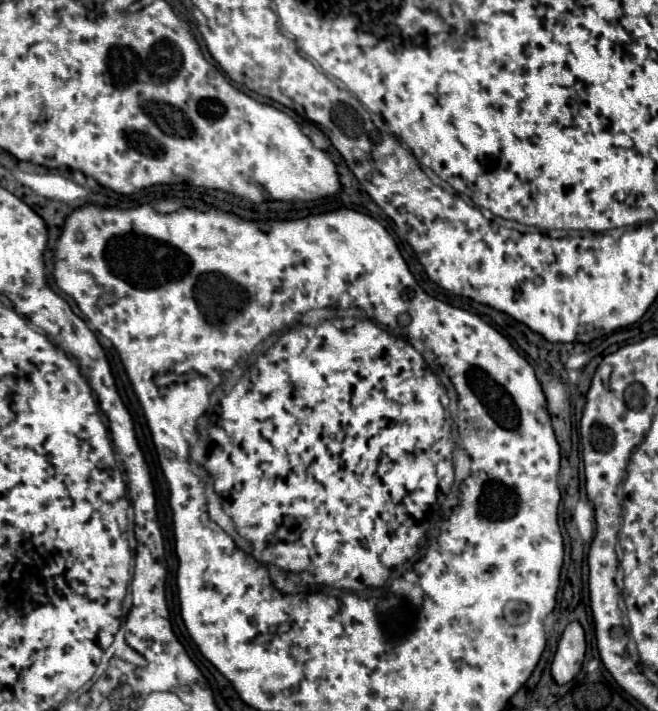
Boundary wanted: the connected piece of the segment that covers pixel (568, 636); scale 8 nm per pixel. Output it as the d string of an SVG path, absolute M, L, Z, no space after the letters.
M570 622L558 642L558 650L552 662L552 676L558 684L570 682L580 672L584 652L586 652L584 630L580 622Z

